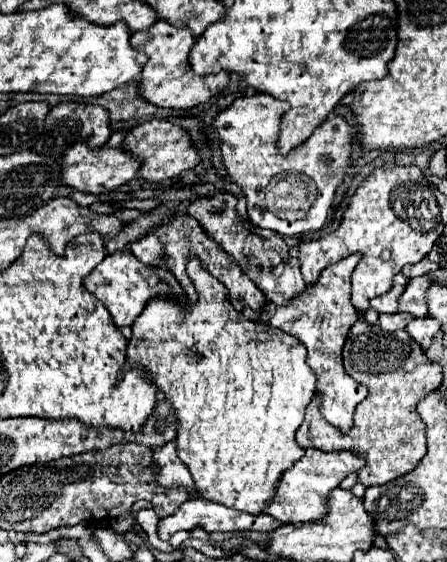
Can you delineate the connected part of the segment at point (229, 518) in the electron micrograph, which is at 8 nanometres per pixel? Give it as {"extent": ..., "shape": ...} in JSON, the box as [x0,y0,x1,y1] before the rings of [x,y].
{"extent":[159,499,281,541],"shape":[[[191,499],[191,501],[185,501],[177,509],[177,513],[173,513],[171,517],[165,517],[165,519],[159,521],[159,535],[161,535],[163,541],[169,541],[175,531],[189,531],[189,529],[193,529],[193,525],[201,525],[201,527],[209,529],[211,533],[215,533],[215,531],[221,531],[221,533],[235,533],[235,531],[269,533],[269,531],[277,529],[281,523],[275,521],[273,517],[269,517],[269,515],[249,515],[249,513],[241,513],[237,509],[207,501],[207,499]]]}

